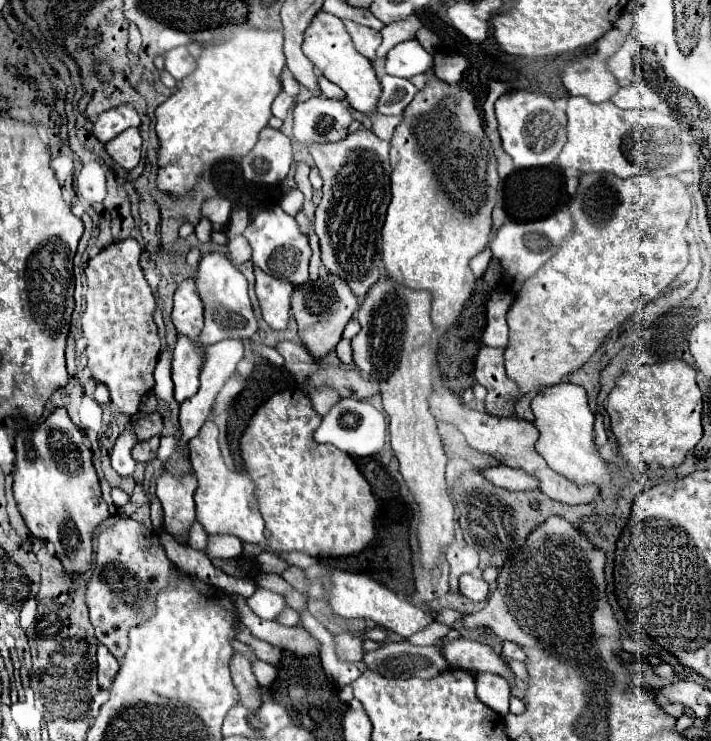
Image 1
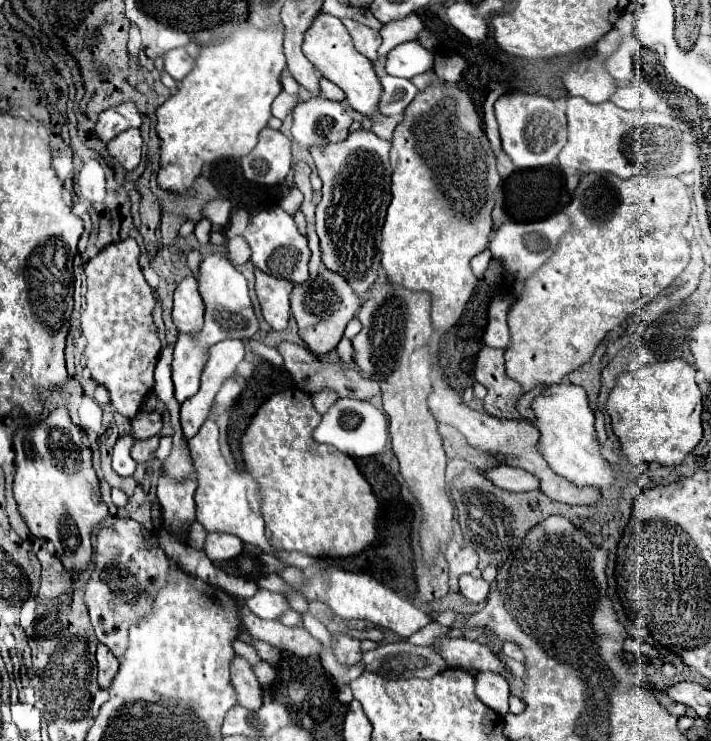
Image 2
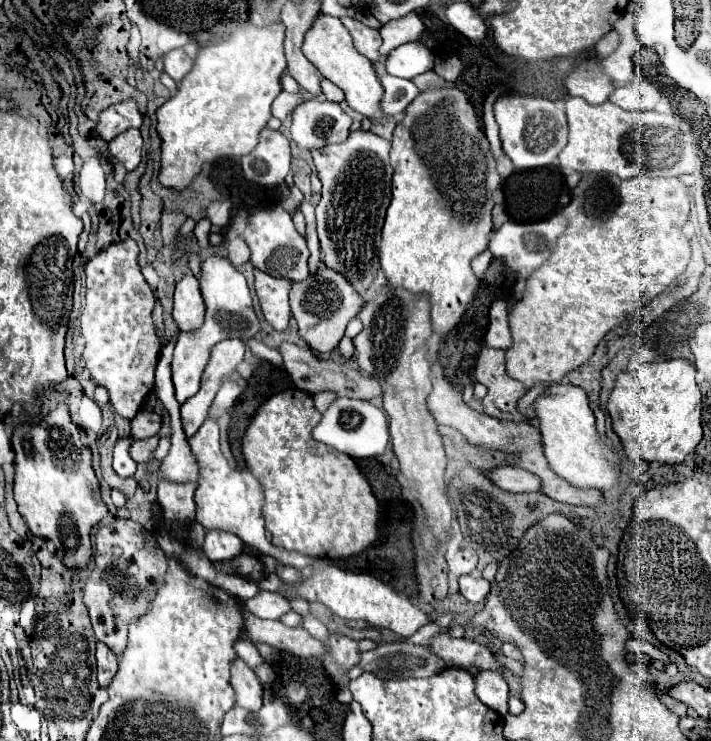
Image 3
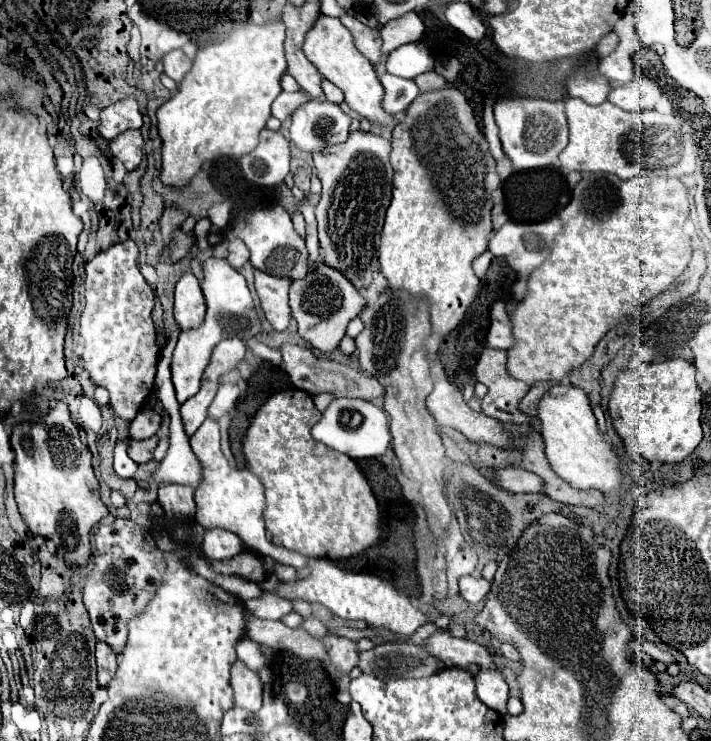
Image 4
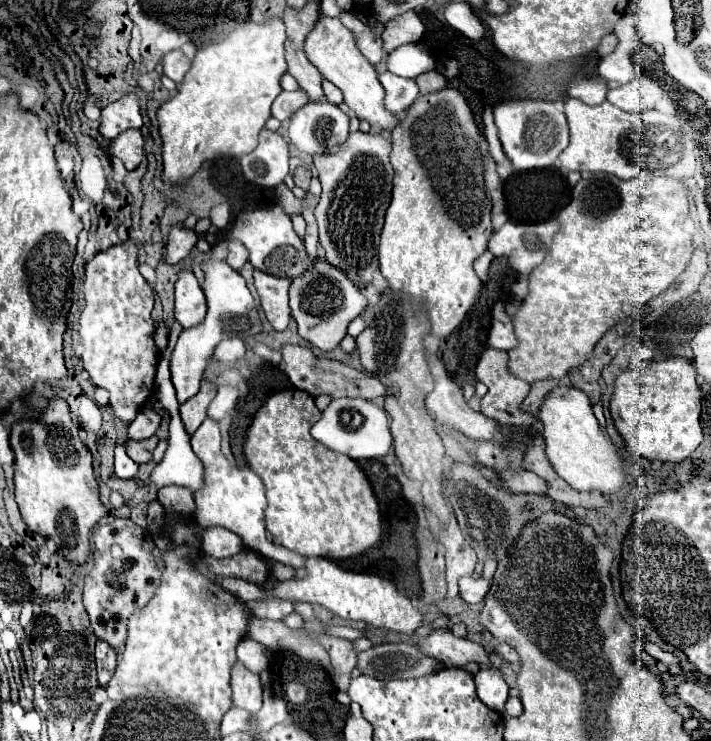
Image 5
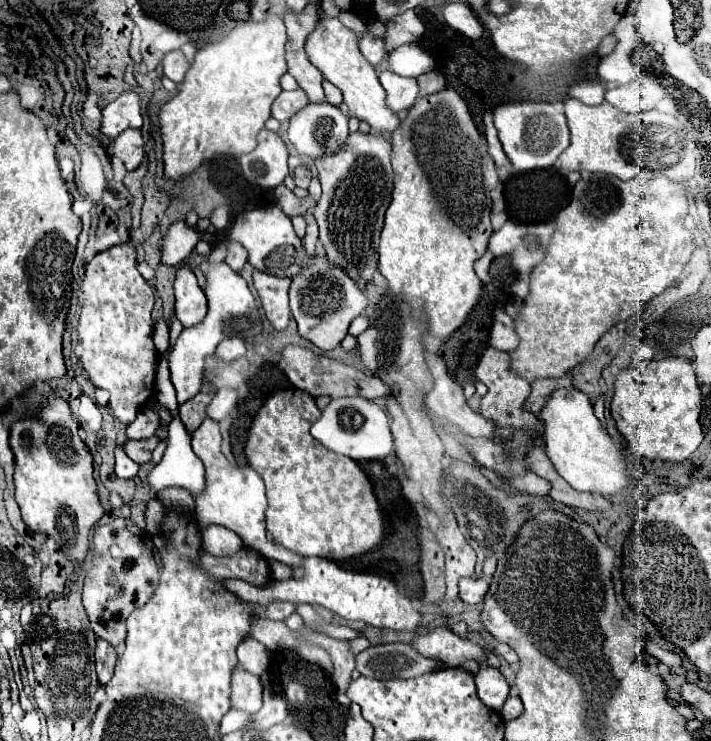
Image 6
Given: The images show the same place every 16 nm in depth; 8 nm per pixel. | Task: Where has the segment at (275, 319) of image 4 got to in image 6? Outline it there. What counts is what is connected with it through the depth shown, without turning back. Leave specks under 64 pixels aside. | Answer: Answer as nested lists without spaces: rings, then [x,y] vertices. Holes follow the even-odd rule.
[[[254,270],[254,286],[262,300],[266,318],[276,330],[284,330],[290,322],[290,308],[288,308],[288,288],[290,278],[278,278],[272,274],[264,274]]]

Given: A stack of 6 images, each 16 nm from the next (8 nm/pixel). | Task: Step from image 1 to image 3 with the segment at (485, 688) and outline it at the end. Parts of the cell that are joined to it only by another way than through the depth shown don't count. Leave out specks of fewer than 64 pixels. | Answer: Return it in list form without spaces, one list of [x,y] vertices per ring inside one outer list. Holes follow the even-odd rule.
[[[482,670],[474,676],[476,680],[476,696],[498,714],[508,712],[508,684],[502,676],[502,672],[494,670]]]

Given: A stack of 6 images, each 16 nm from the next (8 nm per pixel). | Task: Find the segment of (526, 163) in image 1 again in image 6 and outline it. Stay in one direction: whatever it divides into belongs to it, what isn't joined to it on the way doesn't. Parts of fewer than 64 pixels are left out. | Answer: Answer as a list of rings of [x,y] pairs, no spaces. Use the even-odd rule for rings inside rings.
[[[522,102],[498,106],[494,110],[494,126],[498,130],[504,154],[512,162],[516,174],[552,168],[570,142],[570,132],[564,114],[546,102]]]

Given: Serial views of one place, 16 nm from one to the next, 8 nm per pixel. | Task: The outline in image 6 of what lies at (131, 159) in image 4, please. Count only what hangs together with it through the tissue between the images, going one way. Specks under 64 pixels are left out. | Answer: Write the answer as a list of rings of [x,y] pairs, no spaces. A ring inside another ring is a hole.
[[[124,130],[116,136],[114,156],[120,158],[126,170],[136,170],[144,160],[144,140],[140,130]]]

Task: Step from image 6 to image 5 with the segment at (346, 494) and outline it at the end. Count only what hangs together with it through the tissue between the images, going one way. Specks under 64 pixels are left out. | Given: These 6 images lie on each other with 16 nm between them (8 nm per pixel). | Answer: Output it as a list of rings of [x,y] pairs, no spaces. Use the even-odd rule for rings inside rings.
[[[282,390],[276,392],[254,416],[254,422],[248,430],[248,438],[244,444],[244,454],[248,466],[256,470],[266,486],[268,508],[266,530],[272,534],[272,540],[292,552],[302,556],[320,556],[328,560],[341,560],[358,556],[372,546],[376,546],[382,538],[382,516],[378,500],[372,492],[372,486],[360,466],[336,452],[320,448],[318,442],[310,436],[312,424],[320,418],[320,410],[310,398],[308,392],[302,390]]]

